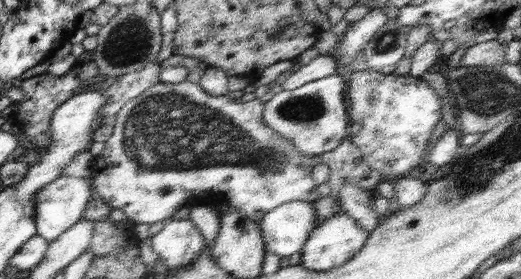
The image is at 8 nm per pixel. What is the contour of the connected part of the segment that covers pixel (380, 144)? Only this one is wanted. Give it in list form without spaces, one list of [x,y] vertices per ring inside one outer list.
[[[369,69],[351,72],[346,78],[349,81],[347,97],[351,101],[351,107],[348,107],[351,121],[348,140],[361,150],[365,161],[378,171],[385,181],[393,182],[400,176],[414,173],[422,162],[435,126],[442,120],[442,99],[425,81],[409,74],[384,75]]]

